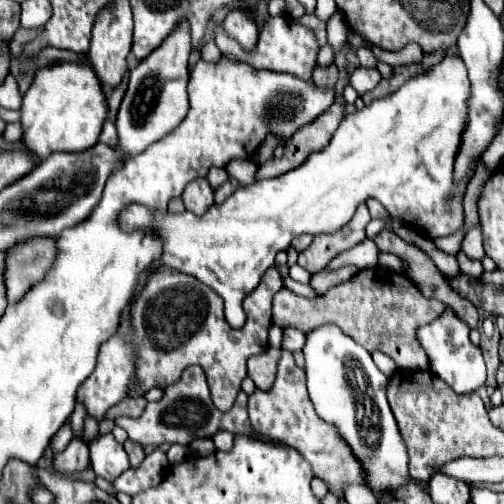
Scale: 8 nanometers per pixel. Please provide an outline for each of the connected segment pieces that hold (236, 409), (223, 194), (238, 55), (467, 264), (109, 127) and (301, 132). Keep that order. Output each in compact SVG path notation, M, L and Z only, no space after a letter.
M190 365L186 367L186 371L180 375L180 379L172 385L168 385L164 389L164 397L156 403L148 403L144 413L136 419L130 417L118 417L116 425L124 427L128 437L136 443L140 443L142 447L160 447L164 443L180 443L180 445L188 445L194 439L200 437L212 437L218 431L230 431L234 435L246 435L246 437L256 437L254 429L250 427L248 421L248 413L246 413L246 401L248 395L244 391L238 393L234 405L230 411L220 411L214 407L212 397L210 397L210 389L206 383L206 375L202 371L202 367L198 365Z
M230 177L224 185L220 185L220 187L218 187L218 191L216 191L216 203L224 201L224 199L226 199L226 197L236 189L236 187L242 187L242 185L240 185L240 181L236 181L236 179L232 179L232 177Z
M270 17L264 23L264 27L260 29L258 49L254 49L250 53L246 53L246 51L242 53L242 49L238 49L238 43L234 43L230 37L226 37L226 33L222 31L222 25L216 27L216 45L220 47L220 51L230 61L244 61L244 63L252 65L254 69L292 73L292 75L312 83L312 71L316 67L316 51L318 51L318 43L314 39L314 31L290 21L288 17Z
M458 251L458 263L460 263L460 271L464 275L470 275L474 279L478 279L482 273L484 273L484 267L480 261L472 261L472 259L466 259L466 255L462 251Z
M104 121L104 125L102 125L102 133L100 133L98 139L100 139L102 143L110 143L110 145L116 143L116 127L114 127L112 121Z
M334 105L328 111L324 111L320 117L316 117L312 123L306 123L304 127L300 127L294 133L294 137L290 137L284 143L284 155L282 157L268 159L266 163L262 163L258 167L256 181L268 179L268 177L278 177L278 175L298 167L298 163L302 163L302 159L306 159L306 155L310 151L326 147L332 133L340 125L342 117L344 117L344 109Z

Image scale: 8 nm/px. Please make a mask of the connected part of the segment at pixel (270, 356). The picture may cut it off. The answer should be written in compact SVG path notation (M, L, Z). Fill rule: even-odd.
M269 347L261 355L248 359L248 377L258 389L268 389L274 383L281 349Z

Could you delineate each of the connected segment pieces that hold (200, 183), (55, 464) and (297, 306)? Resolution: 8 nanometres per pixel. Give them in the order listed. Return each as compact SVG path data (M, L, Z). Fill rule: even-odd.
M200 177L200 179L194 179L186 185L182 199L184 199L184 205L188 211L202 215L214 203L214 191L212 191L208 179Z
M74 437L62 453L54 455L54 461L52 461L52 469L62 475L82 473L88 467L90 467L90 451L88 451L88 445L78 437Z
M386 275L380 279L382 281L378 283L382 287L352 287L350 279L332 287L318 299L304 299L282 287L278 295L274 295L272 321L278 325L294 325L304 333L324 323L334 323L368 351L382 351L392 357L400 369L426 369L426 355L414 339L414 329L422 323L430 323L430 319L436 319L446 305L436 299L422 297L414 283L404 275Z

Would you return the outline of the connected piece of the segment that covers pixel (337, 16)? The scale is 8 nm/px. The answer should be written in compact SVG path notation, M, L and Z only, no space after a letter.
M336 11L332 15L332 19L328 21L328 45L334 47L334 55L340 53L340 49L344 47L344 43L348 41L348 27L344 21L344 15L340 11Z

